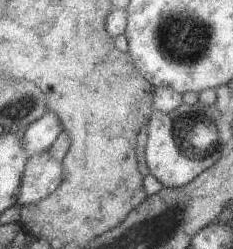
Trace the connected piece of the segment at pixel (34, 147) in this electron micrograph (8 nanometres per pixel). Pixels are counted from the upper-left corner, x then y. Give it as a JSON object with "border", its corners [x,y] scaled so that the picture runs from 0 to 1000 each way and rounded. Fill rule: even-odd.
{"border":[[[206,446],[185,474],[99,526],[116,627],[215,606],[270,526],[262,490],[249,498],[249,466],[227,446]]]}

